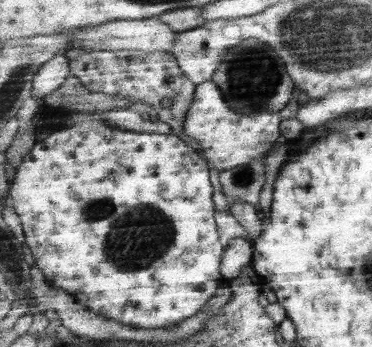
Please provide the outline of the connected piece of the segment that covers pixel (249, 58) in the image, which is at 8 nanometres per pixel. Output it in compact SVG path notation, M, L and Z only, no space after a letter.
M254 38L245 40L227 52L225 62L213 76L213 81L221 88L230 108L248 116L281 112L292 100L292 92L298 90L282 57L271 46Z

